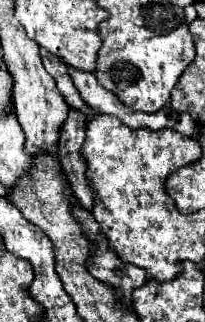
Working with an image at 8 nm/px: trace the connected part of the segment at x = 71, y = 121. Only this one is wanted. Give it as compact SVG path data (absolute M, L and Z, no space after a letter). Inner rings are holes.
M70 109L70 115L60 131L60 163L66 179L72 185L72 191L80 205L88 211L94 207L94 191L86 179L86 161L82 159L82 143L86 139L86 115Z

